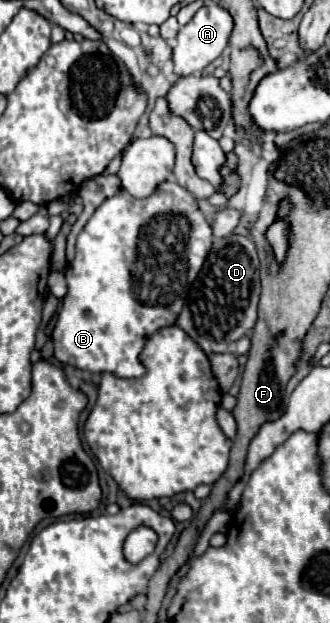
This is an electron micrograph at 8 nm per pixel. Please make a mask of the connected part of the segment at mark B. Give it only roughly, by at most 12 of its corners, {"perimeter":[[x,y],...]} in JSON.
{"perimeter":[[178,182],[98,206],[54,358],[140,378],[212,246]]}

